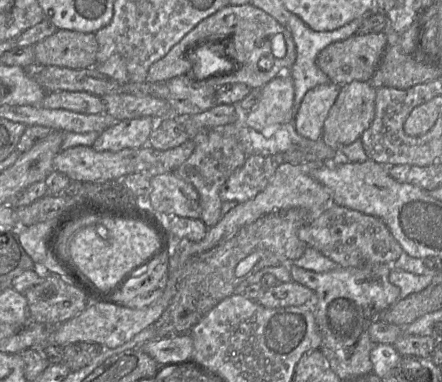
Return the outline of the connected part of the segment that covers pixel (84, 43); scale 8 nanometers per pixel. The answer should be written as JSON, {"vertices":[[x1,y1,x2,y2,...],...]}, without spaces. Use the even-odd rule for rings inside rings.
{"vertices":[[58,29,34,45,35,62,72,69,94,67,97,40,94,33]]}

